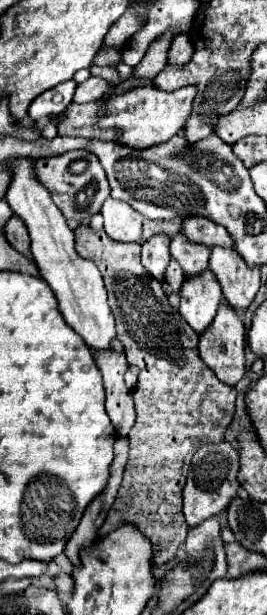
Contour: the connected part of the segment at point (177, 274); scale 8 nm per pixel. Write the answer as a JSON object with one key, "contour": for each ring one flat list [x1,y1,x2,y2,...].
{"contour":[[176,259,170,261,170,269,166,269,166,281,172,287,172,291,180,291,180,285,184,281,184,271,180,269,180,263]]}

